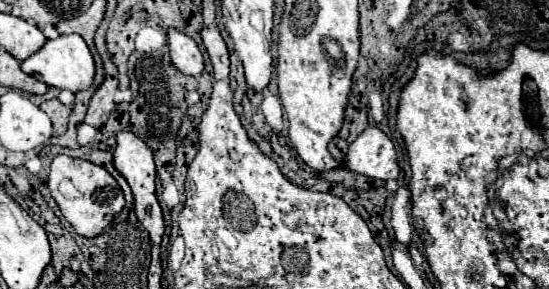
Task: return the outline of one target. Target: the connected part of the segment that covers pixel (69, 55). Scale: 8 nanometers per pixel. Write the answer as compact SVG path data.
M59 35L53 41L47 41L37 53L33 53L29 59L21 63L21 69L27 75L33 75L35 79L43 81L49 87L57 89L69 89L73 93L89 89L95 77L95 61L87 47L87 43L81 39L81 35Z

